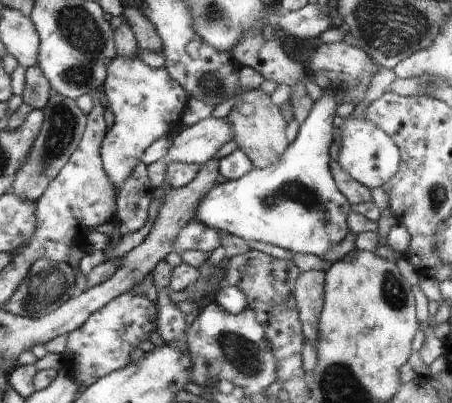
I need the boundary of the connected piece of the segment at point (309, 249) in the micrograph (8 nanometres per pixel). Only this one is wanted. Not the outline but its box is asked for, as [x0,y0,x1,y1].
[194,92,352,259]

